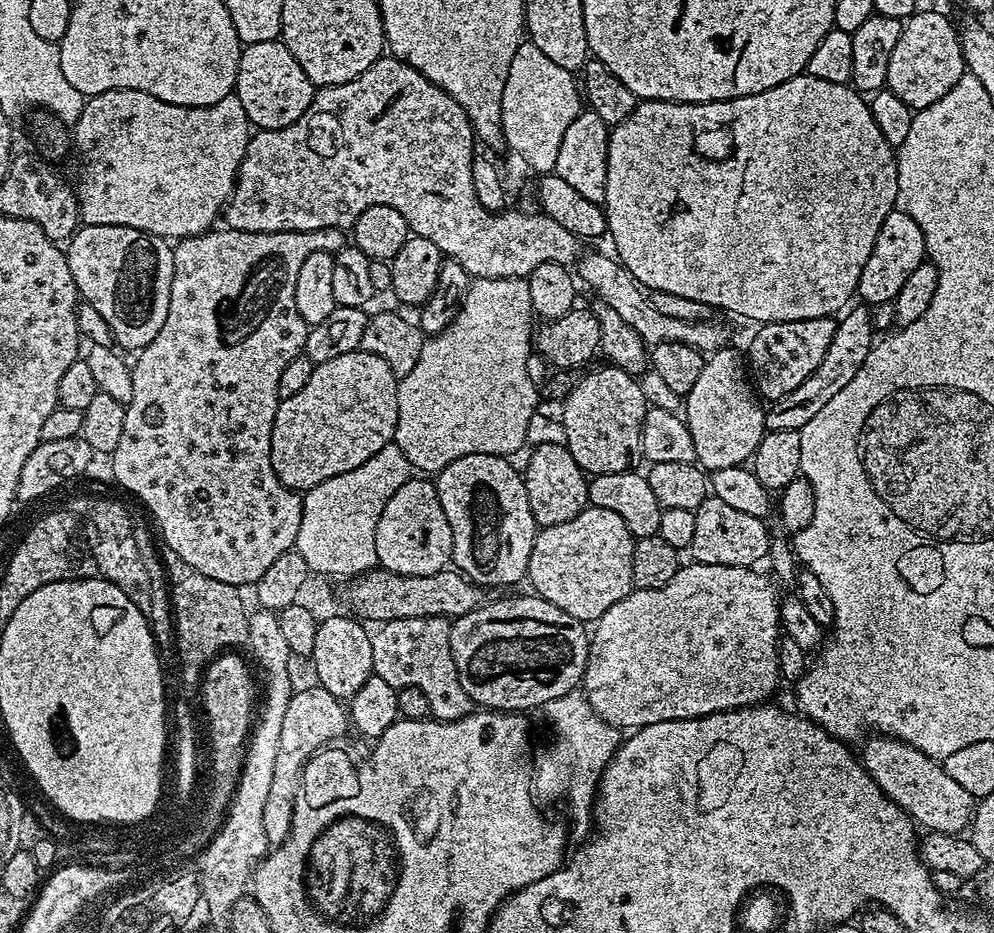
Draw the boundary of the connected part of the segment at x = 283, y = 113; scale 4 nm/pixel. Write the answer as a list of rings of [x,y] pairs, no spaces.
[[[271,40],[247,45],[241,51],[234,95],[242,102],[249,125],[260,130],[285,128],[302,118],[312,101],[314,86],[288,47],[280,40]]]

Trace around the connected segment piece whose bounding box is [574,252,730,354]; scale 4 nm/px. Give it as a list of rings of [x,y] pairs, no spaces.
[[[588,252],[584,257],[579,257],[574,272],[579,283],[584,284],[593,293],[595,299],[606,302],[617,314],[624,319],[626,326],[631,326],[638,338],[642,338],[645,344],[653,346],[660,343],[685,343],[686,346],[694,347],[703,354],[711,354],[719,348],[729,347],[728,332],[722,325],[712,320],[702,322],[682,322],[682,318],[666,318],[654,307],[649,293],[641,288],[631,276],[624,265],[616,259],[615,255],[604,252]]]

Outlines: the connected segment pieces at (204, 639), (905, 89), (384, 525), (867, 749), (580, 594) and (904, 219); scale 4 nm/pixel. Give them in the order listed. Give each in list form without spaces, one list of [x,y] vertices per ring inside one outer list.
[[[167,546],[161,547],[158,560],[164,563],[168,571],[168,584],[172,587],[170,607],[174,617],[174,648],[176,652],[184,648],[184,668],[188,668],[188,686],[192,686],[192,676],[199,676],[196,668],[200,668],[208,656],[216,658],[225,650],[236,650],[239,644],[248,644],[250,612],[244,609],[241,589],[237,585],[198,574],[194,566],[182,562],[182,558],[178,558],[178,554]]]
[[[918,10],[903,21],[904,29],[894,46],[894,54],[890,54],[886,85],[887,91],[898,94],[914,110],[938,102],[942,94],[950,94],[950,86],[966,74],[958,28],[942,13],[924,11]]]
[[[413,478],[394,490],[394,498],[382,506],[382,518],[378,518],[378,530],[374,534],[374,546],[377,565],[394,574],[421,576],[442,572],[449,567],[452,531],[442,510],[442,502],[438,502],[436,485],[431,479]]]
[[[876,734],[871,738],[873,740],[864,744],[864,756],[862,752],[864,769],[883,790],[886,798],[908,813],[921,829],[929,833],[960,836],[971,825],[974,797],[966,794],[966,790],[962,790],[962,786],[958,786],[958,782],[946,774],[941,761],[933,760],[931,756],[922,754],[917,748],[893,736]]]
[[[591,506],[583,508],[570,522],[537,531],[530,550],[527,583],[536,587],[535,595],[558,606],[558,610],[566,610],[570,618],[595,622],[614,602],[622,602],[633,592],[630,566],[635,545],[636,540],[618,514]]]
[[[893,208],[886,219],[882,221],[882,230],[878,230],[878,238],[874,238],[874,250],[870,250],[870,258],[866,258],[866,266],[862,266],[862,278],[858,278],[856,291],[859,299],[865,305],[875,306],[882,302],[895,300],[898,290],[910,278],[913,270],[918,270],[920,264],[925,263],[924,235],[922,226],[910,218],[901,208]]]

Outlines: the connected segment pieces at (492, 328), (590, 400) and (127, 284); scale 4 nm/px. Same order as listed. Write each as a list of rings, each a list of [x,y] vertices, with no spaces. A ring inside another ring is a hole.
[[[515,276],[514,278],[486,278],[485,280],[473,279],[468,286],[468,292],[459,304],[452,320],[449,320],[435,336],[425,339],[422,354],[418,354],[418,363],[410,374],[399,377],[398,380],[398,426],[394,443],[406,454],[413,469],[420,474],[435,474],[440,472],[450,462],[458,458],[466,458],[466,454],[494,454],[495,456],[511,457],[524,444],[528,436],[528,427],[532,424],[532,416],[538,412],[538,385],[530,382],[530,374],[526,374],[526,358],[534,354],[534,328],[532,332],[534,313],[530,302],[530,286],[527,279]]]
[[[603,366],[597,372],[588,372],[572,389],[568,396],[563,397],[564,428],[563,443],[570,450],[574,462],[583,468],[585,473],[592,476],[602,474],[614,474],[615,472],[626,472],[633,467],[632,459],[637,458],[641,451],[641,436],[643,434],[643,420],[650,407],[647,398],[642,394],[642,386],[637,377],[626,374],[620,368]]]
[[[84,224],[77,227],[72,239],[67,241],[68,265],[79,299],[94,306],[94,310],[98,310],[98,314],[106,318],[106,326],[110,326],[112,339],[121,349],[142,349],[154,342],[158,330],[162,330],[162,322],[166,322],[166,310],[170,310],[170,282],[174,282],[172,250],[173,245],[165,237],[151,236],[148,232],[134,230],[130,226]]]

